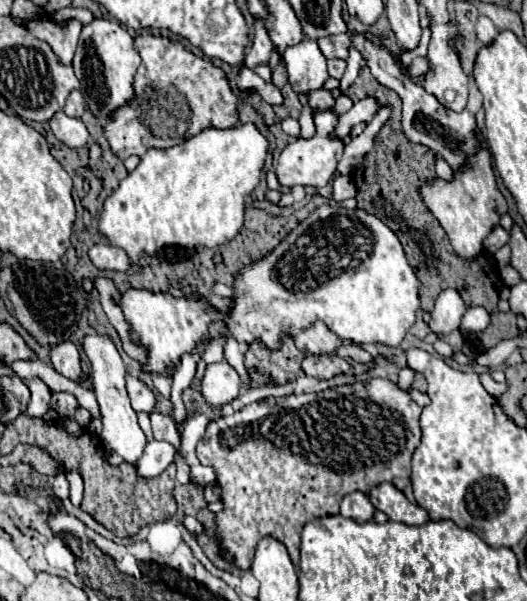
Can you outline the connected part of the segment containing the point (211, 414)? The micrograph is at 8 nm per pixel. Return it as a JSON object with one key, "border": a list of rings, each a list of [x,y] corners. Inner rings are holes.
{"border":[[[210,407],[208,413],[202,413],[190,419],[184,433],[182,433],[182,455],[188,459],[188,455],[194,453],[194,447],[204,435],[206,423],[212,419],[218,419],[222,415],[222,407]]]}

